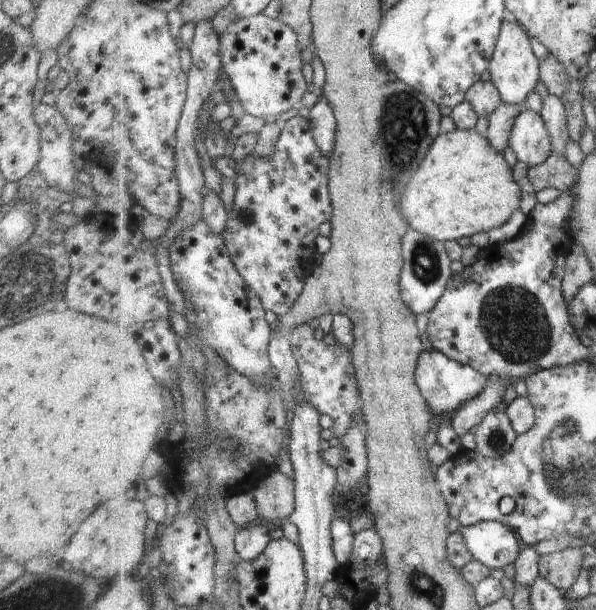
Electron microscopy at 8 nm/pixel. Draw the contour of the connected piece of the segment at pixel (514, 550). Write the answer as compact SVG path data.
M486 521L465 527L466 542L476 560L487 564L492 570L516 564L526 548L522 540L507 524L500 521Z

